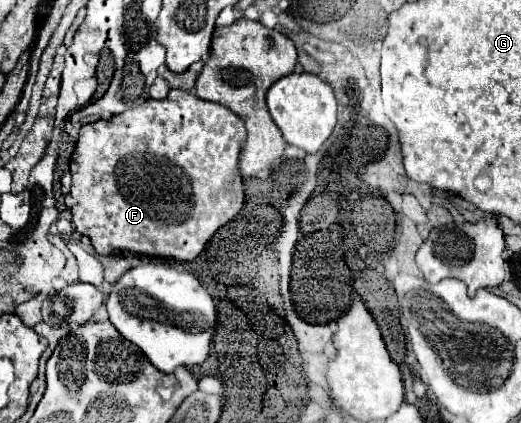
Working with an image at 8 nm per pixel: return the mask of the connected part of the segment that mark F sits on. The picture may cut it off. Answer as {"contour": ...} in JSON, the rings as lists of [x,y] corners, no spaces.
{"contour":[[[172,89],[166,99],[146,99],[134,109],[128,109],[124,113],[112,115],[110,119],[102,119],[96,123],[88,123],[80,129],[80,137],[76,141],[76,149],[70,159],[70,173],[72,173],[72,199],[76,205],[72,207],[72,223],[78,233],[90,237],[94,249],[98,255],[112,255],[114,251],[132,251],[140,255],[150,255],[150,257],[170,257],[178,261],[194,261],[202,251],[208,239],[226,223],[230,223],[244,205],[244,185],[242,185],[242,175],[238,171],[238,159],[240,151],[246,143],[246,127],[244,121],[232,113],[228,107],[220,103],[210,103],[200,99],[198,95],[190,91],[180,91]]]}

